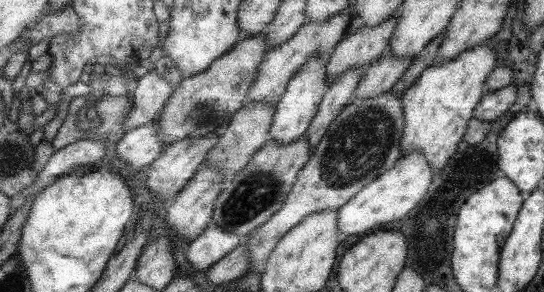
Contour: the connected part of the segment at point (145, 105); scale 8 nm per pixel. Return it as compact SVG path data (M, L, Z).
M155 70L149 71L139 78L133 94L133 108L125 117L123 135L128 130L156 120L165 107L167 99L171 98L173 89L175 86L159 76Z

